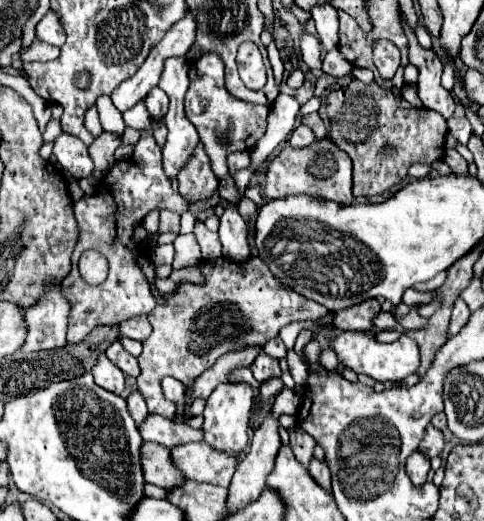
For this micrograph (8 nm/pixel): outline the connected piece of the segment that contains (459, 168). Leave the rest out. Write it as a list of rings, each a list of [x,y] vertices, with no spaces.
[[[446,149],[443,160],[448,164],[453,173],[468,175],[468,162],[455,149]]]

